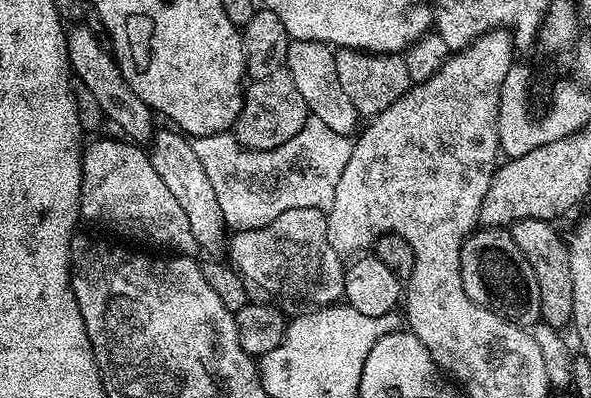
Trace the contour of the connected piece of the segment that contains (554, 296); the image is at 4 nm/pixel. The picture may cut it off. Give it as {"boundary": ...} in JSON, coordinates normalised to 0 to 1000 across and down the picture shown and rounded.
{"boundary":[[[878,550],[866,565],[865,583],[871,621],[892,641],[892,661],[898,661],[898,681],[905,681],[905,704],[912,709],[915,807],[954,829],[970,804],[970,724],[963,621],[958,598],[942,588],[942,570],[937,558],[919,550]]]}

